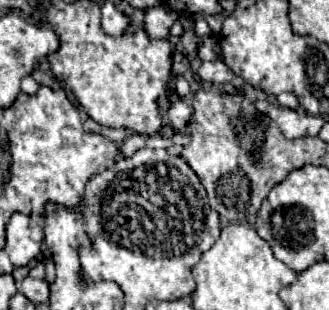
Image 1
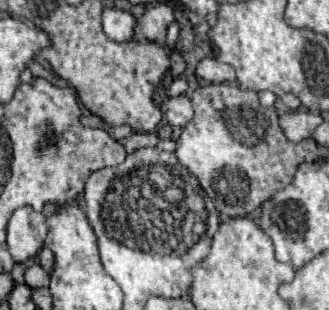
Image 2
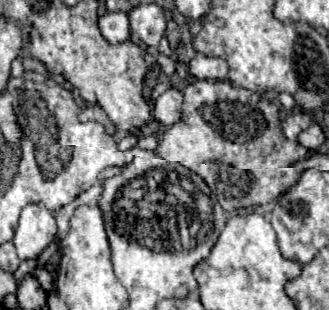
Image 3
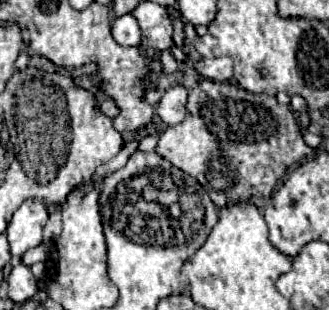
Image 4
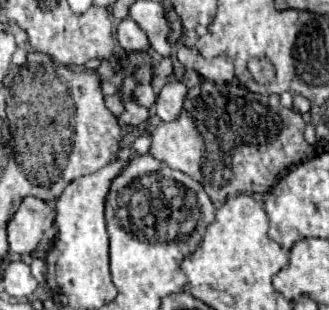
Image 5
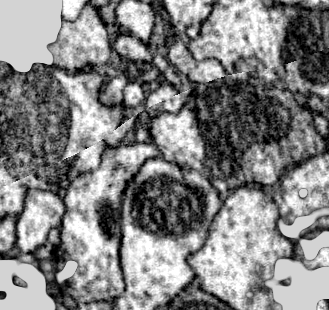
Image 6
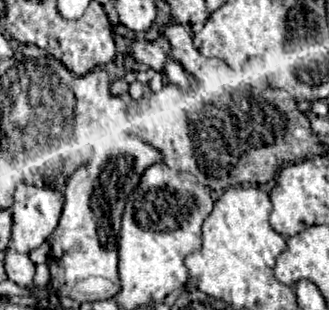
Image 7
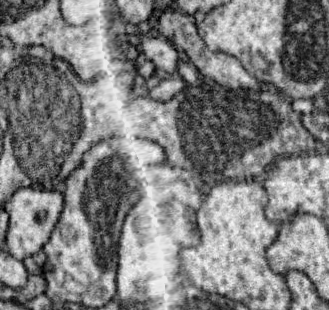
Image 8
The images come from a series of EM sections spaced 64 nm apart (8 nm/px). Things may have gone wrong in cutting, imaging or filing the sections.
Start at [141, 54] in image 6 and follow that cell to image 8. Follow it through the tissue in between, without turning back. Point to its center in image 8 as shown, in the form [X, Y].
[164, 55]

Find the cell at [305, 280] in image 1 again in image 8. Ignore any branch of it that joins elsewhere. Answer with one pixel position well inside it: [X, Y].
[304, 246]

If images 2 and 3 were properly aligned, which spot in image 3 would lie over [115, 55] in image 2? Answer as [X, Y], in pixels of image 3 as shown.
[108, 54]

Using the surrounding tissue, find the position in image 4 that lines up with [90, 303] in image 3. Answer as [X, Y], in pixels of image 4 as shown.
[83, 302]

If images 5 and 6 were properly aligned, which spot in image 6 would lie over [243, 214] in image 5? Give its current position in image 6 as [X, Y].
[252, 210]

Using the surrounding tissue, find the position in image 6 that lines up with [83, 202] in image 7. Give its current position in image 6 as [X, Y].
[87, 200]

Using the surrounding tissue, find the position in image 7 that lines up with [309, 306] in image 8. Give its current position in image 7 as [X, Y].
[315, 309]

